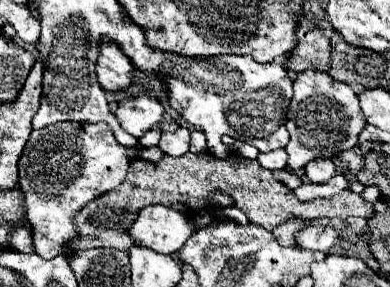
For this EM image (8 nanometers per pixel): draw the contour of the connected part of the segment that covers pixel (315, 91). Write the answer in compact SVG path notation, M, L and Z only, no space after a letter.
M305 70L303 74L291 74L291 80L295 94L291 106L287 108L287 130L291 140L285 150L289 154L287 168L297 172L315 158L337 156L343 150L351 150L367 122L363 118L359 98L351 86L333 80L327 72Z

